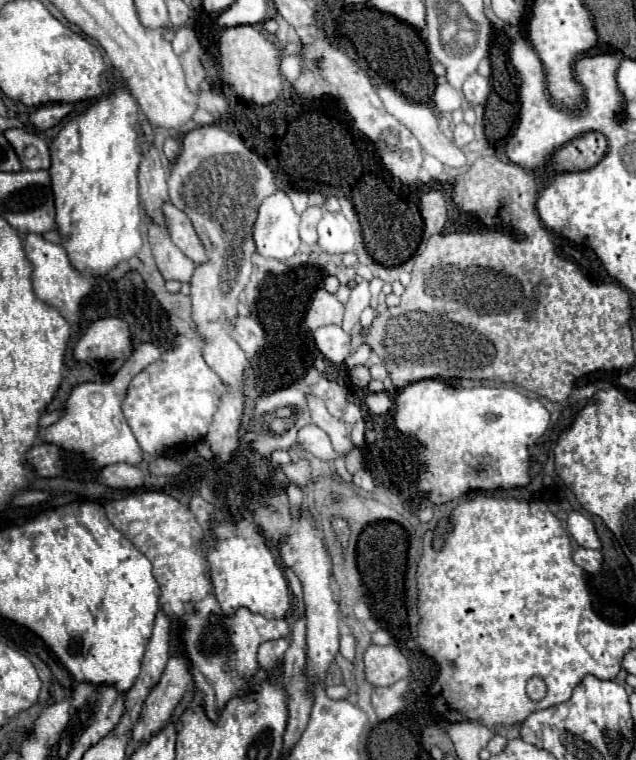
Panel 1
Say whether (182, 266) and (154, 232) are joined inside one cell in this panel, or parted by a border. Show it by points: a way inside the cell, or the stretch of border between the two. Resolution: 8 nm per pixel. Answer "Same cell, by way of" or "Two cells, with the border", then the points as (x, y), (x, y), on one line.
Same cell, by way of (181, 263)

